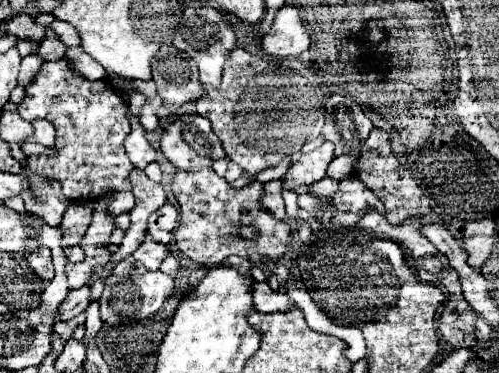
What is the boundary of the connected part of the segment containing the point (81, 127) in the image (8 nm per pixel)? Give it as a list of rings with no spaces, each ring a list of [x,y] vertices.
[[[57,60],[57,62],[45,62],[35,76],[35,80],[25,88],[25,98],[19,104],[19,114],[25,120],[35,120],[43,118],[49,120],[55,126],[55,154],[39,154],[39,156],[29,156],[27,162],[35,172],[41,172],[45,176],[53,176],[61,182],[63,194],[67,200],[97,200],[105,192],[115,192],[115,190],[129,190],[129,172],[133,170],[133,164],[127,158],[127,152],[123,148],[123,140],[131,132],[131,124],[127,120],[127,106],[119,90],[113,88],[109,80],[97,80],[89,82],[77,74],[73,74],[67,66],[67,62]]]

